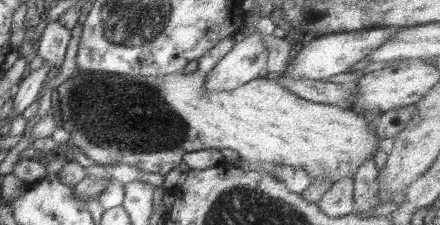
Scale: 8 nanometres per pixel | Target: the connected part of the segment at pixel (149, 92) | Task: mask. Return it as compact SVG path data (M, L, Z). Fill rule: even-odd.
M200 70L194 72L178 71L174 74L158 77L123 77L116 73L86 73L86 71L75 71L70 79L62 83L55 90L58 91L58 108L60 108L60 118L64 121L64 128L70 132L69 145L75 146L82 150L83 154L89 159L92 159L96 165L104 165L110 167L116 164L127 164L145 173L154 173L167 175L170 171L177 168L183 162L183 157L190 152L199 152L200 150L209 149L230 149L240 155L240 159L250 163L260 163L269 167L270 165L284 165L291 167L302 167L310 174L312 181L328 180L335 181L342 178L352 178L358 171L358 168L368 160L372 160L379 147L379 143L383 139L378 139L377 135L369 130L370 121L367 116L358 115L352 109L342 109L341 107L331 106L328 104L314 103L304 98L298 97L296 94L281 86L276 75L265 74L251 82L243 84L238 88L230 91L216 92L207 90L205 83L207 82L207 73L202 73Z

